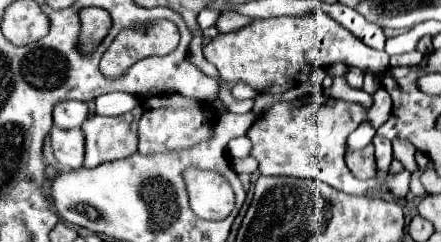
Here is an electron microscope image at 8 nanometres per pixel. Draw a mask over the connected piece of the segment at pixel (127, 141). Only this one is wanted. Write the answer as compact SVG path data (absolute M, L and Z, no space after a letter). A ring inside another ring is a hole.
M137 106L121 116L89 116L81 130L85 134L85 168L127 158L137 152L137 122L143 108Z

